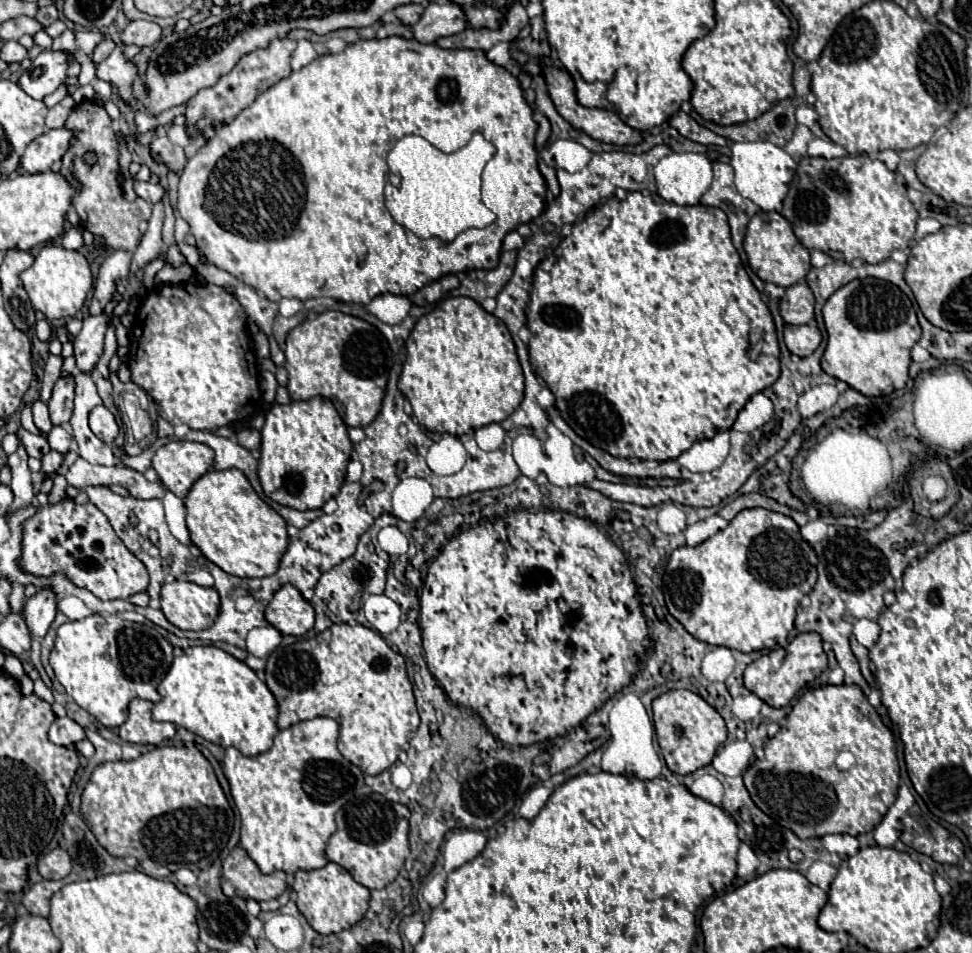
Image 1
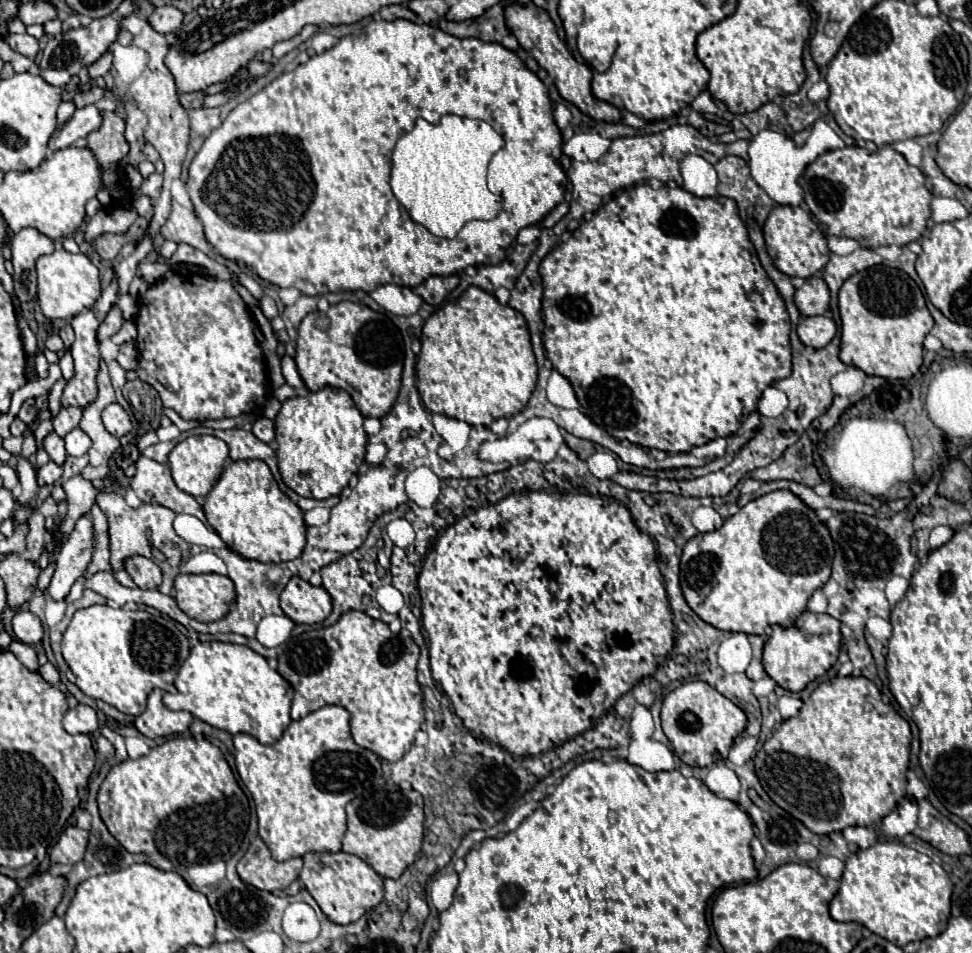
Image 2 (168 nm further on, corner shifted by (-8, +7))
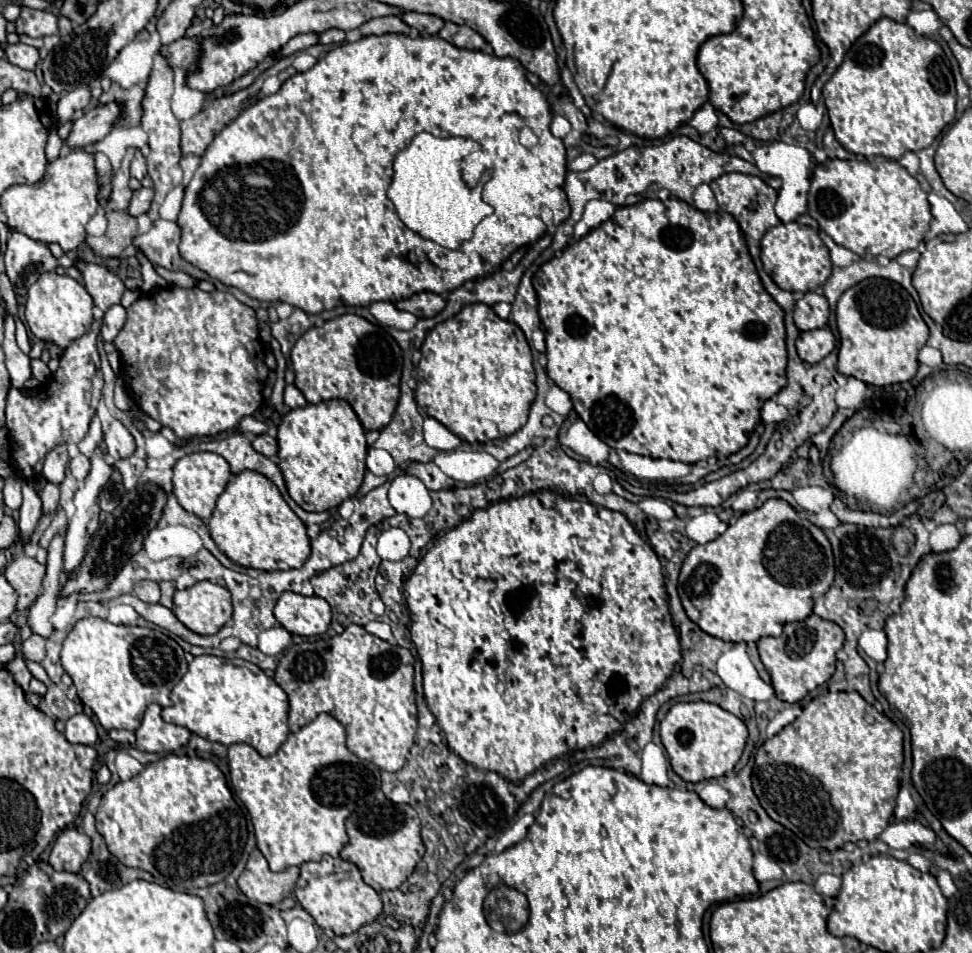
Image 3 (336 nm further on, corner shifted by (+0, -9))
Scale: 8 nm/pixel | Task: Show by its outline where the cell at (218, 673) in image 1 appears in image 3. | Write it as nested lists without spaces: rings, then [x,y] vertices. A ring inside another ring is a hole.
[[[195,656],[187,674],[171,690],[173,706],[163,708],[165,722],[185,726],[193,734],[211,742],[231,746],[243,742],[253,746],[261,756],[275,754],[287,740],[287,702],[283,688],[269,678],[259,666],[241,658]]]

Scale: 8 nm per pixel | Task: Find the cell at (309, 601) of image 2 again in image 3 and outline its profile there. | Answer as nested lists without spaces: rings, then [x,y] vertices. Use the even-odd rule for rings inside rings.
[[[285,592],[275,604],[275,618],[291,634],[315,636],[323,634],[331,622],[331,608],[319,596],[301,596]]]

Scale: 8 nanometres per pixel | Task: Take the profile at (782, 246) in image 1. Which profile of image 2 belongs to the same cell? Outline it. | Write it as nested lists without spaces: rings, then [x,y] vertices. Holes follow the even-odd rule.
[[[775,206],[763,228],[763,238],[767,246],[767,254],[771,256],[775,268],[787,276],[799,276],[799,278],[809,278],[817,274],[829,260],[829,250],[827,250],[827,240],[819,232],[819,228],[813,224],[809,214],[803,208],[797,206]]]

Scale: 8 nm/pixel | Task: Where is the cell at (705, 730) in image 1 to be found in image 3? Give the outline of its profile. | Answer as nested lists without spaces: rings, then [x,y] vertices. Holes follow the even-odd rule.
[[[711,702],[675,704],[667,712],[665,720],[661,722],[659,732],[673,770],[685,782],[705,782],[733,770],[733,766],[739,762],[743,754],[743,748],[749,736],[747,726],[741,718]]]

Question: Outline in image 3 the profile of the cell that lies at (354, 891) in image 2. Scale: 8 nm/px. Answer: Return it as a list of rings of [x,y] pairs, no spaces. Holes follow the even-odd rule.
[[[325,856],[319,862],[301,864],[301,876],[295,886],[295,896],[301,906],[313,916],[317,926],[321,926],[323,930],[331,928],[335,934],[353,934],[361,926],[373,922],[383,910],[379,892],[363,882],[359,868],[353,862],[333,856]]]

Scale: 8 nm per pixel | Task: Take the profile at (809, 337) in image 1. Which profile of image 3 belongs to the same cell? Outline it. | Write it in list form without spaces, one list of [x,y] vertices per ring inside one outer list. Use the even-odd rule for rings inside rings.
[[[829,328],[801,332],[797,338],[799,358],[809,364],[821,362],[833,348],[835,348],[835,336]]]

